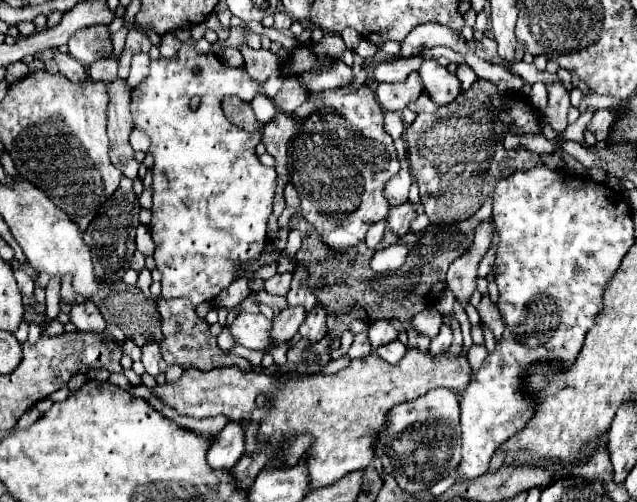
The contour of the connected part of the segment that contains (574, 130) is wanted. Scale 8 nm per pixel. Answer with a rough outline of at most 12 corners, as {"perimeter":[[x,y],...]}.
{"perimeter":[[588,108],[562,132],[560,140],[584,142],[584,130],[594,116]]}

